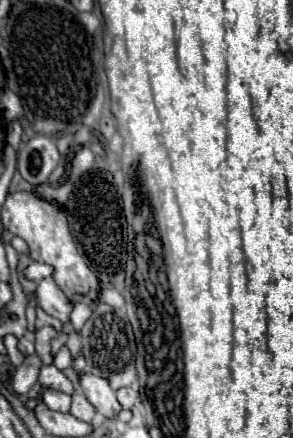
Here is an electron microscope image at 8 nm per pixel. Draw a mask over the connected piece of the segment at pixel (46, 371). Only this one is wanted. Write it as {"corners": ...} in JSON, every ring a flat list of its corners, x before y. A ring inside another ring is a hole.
{"corners":[[53,364,41,368,41,372,39,372,39,384,41,384,41,394,43,394,43,390,47,390,47,388,73,394,73,386,71,386,69,378,67,378,61,370,57,370]]}

